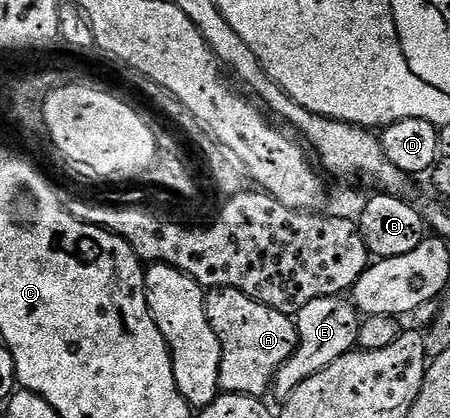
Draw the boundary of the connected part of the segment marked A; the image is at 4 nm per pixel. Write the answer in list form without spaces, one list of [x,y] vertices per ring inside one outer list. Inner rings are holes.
[[[235,288],[208,291],[205,296],[205,311],[221,345],[221,390],[227,394],[242,394],[252,398],[268,395],[273,377],[297,350],[296,321],[283,312],[275,312],[275,308],[267,308],[267,304],[251,300],[251,296]]]

